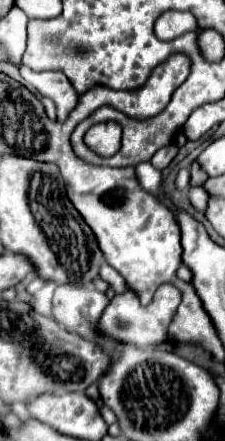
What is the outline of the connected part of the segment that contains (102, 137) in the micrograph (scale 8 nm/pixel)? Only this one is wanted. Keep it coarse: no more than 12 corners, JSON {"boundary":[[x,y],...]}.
{"boundary":[[114,121],[88,129],[84,143],[100,157],[122,147],[122,127]]}

